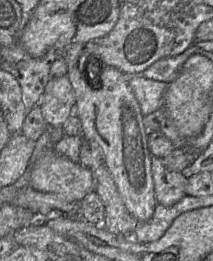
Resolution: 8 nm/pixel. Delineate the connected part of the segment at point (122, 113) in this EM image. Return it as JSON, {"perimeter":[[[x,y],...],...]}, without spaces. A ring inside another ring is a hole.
{"perimeter":[[[72,43],[62,50],[62,58],[66,61],[68,68],[67,77],[75,94],[74,111],[82,125],[81,136],[90,143],[96,143],[102,150],[105,166],[109,170],[130,214],[134,216],[138,222],[149,221],[158,204],[155,197],[152,175],[152,154],[149,149],[149,133],[144,125],[144,116],[141,112],[138,100],[129,85],[130,77],[116,67],[104,63],[101,61],[101,58],[97,57],[100,61],[98,64],[100,67],[98,68],[99,74],[97,74],[97,86],[93,80],[92,93],[90,89],[91,83],[89,83],[89,80],[87,80],[85,76],[85,72],[88,70],[85,70],[83,67],[83,62],[87,55],[82,54],[82,50],[85,50],[85,45],[85,43]]]}

